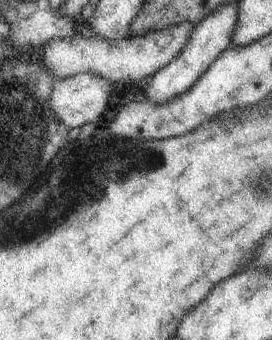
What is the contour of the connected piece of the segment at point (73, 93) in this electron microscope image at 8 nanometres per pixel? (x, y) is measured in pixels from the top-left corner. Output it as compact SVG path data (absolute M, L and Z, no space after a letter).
M92 73L57 81L51 94L51 108L56 119L69 130L96 121L108 105L111 84L108 78Z

